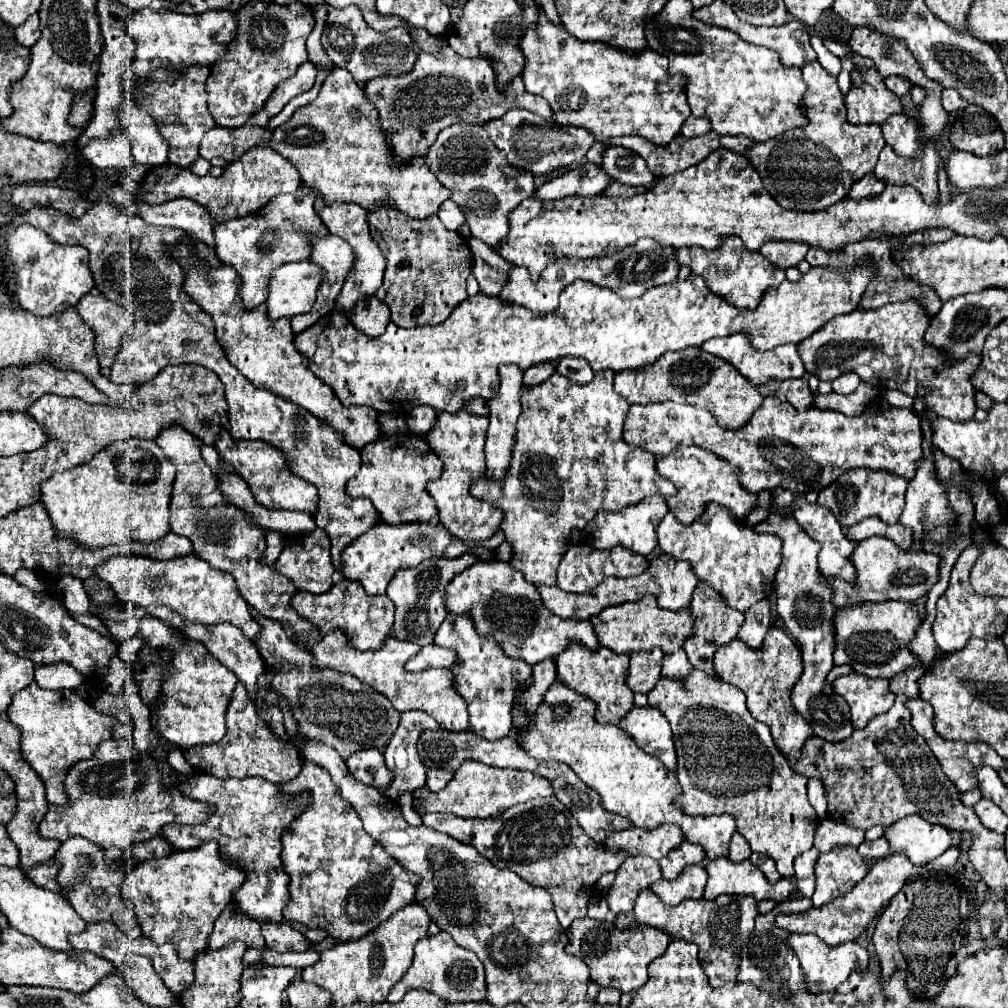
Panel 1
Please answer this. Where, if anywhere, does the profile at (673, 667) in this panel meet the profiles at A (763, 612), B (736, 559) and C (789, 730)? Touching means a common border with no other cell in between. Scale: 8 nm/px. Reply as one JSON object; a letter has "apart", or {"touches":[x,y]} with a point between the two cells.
{"A":"apart","B":"apart","C":"apart"}

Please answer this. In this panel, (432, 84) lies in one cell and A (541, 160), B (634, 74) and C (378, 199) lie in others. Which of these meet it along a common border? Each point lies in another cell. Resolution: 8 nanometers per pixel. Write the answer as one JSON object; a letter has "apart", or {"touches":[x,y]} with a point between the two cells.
{"A":{"touches":[520,108]},"B":{"touches":[538,95]},"C":{"touches":[383,133]}}

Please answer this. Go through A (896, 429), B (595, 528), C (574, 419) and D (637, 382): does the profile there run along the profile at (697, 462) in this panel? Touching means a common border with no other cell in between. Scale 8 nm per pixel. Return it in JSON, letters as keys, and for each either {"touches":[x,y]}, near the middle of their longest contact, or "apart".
{"A":{"touches":[717,456]},"B":{"touches":[667,504]},"C":{"touches":[665,478]},"D":"apart"}

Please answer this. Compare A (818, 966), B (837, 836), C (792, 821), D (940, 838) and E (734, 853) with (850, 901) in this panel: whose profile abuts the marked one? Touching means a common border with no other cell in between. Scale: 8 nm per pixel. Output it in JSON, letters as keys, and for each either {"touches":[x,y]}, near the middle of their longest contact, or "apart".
{"A":{"touches":[836,944]},"B":"apart","C":"apart","D":{"touches":[905,856]},"E":"apart"}

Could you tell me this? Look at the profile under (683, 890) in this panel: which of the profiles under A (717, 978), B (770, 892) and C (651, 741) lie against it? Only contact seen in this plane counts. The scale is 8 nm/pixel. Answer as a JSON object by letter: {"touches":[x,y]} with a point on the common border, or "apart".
{"A":{"touches":[672,905]},"B":{"touches":[705,881]},"C":"apart"}

